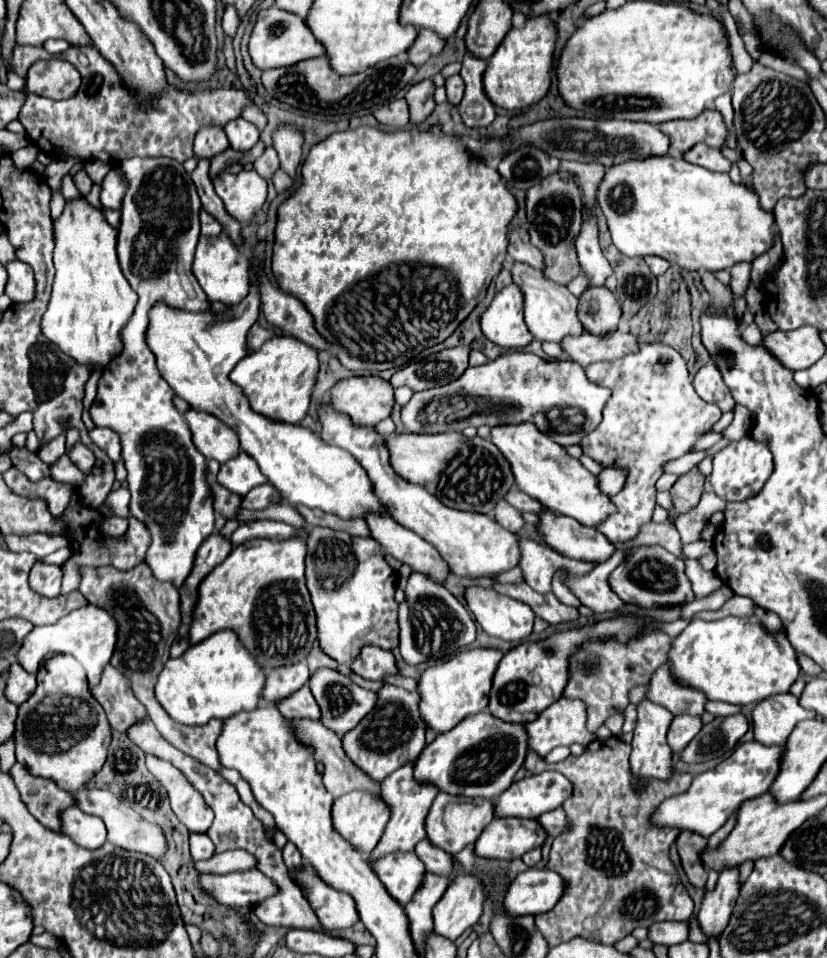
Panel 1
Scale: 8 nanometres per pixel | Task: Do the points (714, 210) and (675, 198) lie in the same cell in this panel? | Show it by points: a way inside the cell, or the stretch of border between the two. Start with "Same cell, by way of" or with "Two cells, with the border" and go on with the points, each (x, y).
Same cell, by way of (695, 204)

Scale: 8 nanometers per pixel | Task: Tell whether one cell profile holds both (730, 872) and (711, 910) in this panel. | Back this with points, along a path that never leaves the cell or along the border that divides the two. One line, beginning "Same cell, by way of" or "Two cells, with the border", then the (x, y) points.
Same cell, by way of (710, 908)

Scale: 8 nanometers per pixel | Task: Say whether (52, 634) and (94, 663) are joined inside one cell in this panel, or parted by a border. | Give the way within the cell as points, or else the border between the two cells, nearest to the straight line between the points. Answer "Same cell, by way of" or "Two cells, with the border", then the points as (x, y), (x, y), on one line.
Same cell, by way of (73, 646)

